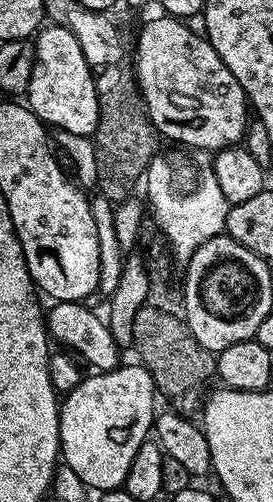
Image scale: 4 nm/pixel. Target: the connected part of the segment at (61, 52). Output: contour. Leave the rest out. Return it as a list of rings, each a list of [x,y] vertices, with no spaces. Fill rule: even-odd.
[[[44,26],[36,32],[34,43],[36,61],[26,93],[27,107],[31,108],[39,120],[53,129],[61,128],[70,134],[95,137],[102,109],[98,106],[92,71],[82,54],[82,46],[78,46],[78,38],[74,38],[74,34],[70,34],[70,30],[64,27]]]

